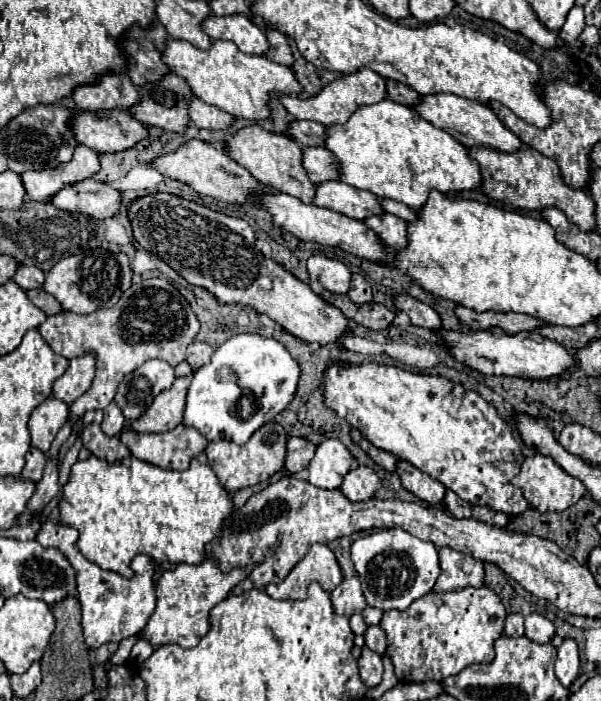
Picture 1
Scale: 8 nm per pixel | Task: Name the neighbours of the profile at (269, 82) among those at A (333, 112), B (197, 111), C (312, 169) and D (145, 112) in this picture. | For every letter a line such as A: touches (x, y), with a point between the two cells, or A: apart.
A: touches (290, 94)
B: touches (214, 106)
C: apart
D: touches (184, 80)

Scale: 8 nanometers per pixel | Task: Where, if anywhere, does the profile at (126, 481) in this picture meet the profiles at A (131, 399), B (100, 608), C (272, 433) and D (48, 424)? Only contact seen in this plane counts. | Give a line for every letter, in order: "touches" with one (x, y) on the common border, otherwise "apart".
A: apart
B: touches (108, 569)
C: touches (217, 478)
D: apart

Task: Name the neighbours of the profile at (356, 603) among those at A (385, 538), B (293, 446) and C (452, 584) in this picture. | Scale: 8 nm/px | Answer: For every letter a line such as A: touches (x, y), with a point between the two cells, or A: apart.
A: touches (362, 589)
B: apart
C: apart

